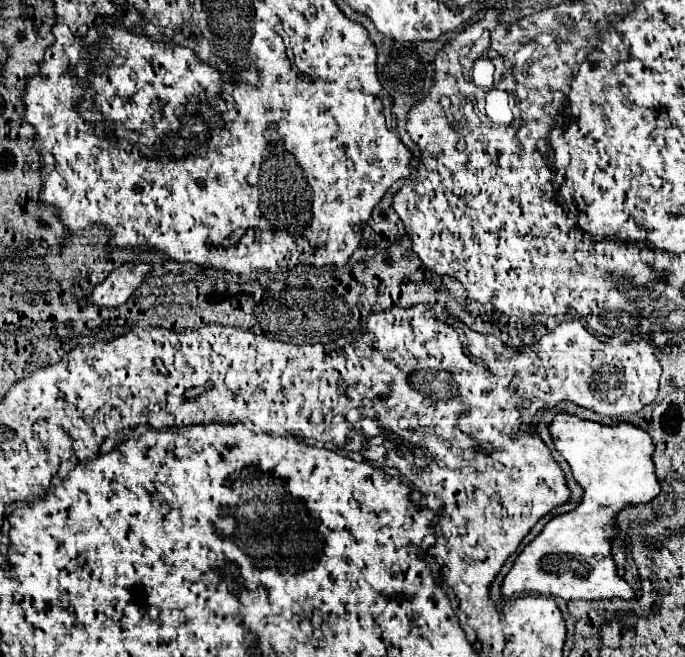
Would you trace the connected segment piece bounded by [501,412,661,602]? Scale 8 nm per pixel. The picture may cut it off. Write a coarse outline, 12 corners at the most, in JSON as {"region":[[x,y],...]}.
{"region":[[569,412],[549,434],[585,496],[551,518],[501,584],[629,600],[615,512],[661,490],[651,436]]}

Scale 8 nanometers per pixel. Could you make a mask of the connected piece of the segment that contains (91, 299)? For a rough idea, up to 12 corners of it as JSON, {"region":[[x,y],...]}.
{"region":[[123,264],[85,300],[117,308],[143,282],[149,264]]}

